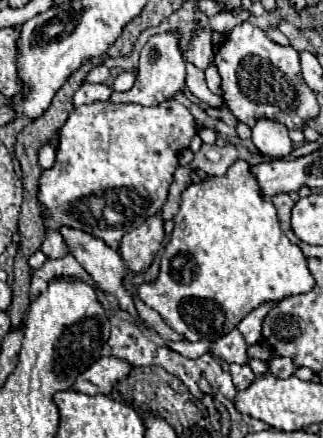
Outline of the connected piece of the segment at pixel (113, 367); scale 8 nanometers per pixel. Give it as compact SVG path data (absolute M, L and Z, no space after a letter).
M108 356L108 358L100 358L96 364L92 364L86 372L82 372L76 382L74 382L74 390L96 396L96 394L110 394L114 390L114 386L124 380L130 372L134 370L134 366L126 360Z

